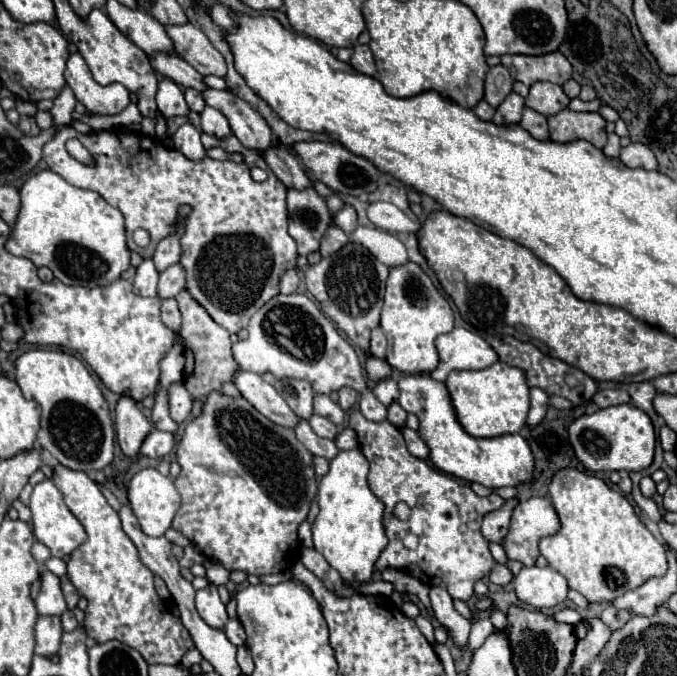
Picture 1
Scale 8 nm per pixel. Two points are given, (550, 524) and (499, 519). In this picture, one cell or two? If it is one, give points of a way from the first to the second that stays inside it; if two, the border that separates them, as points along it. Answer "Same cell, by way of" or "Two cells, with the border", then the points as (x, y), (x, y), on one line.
Two cells, with the border (501, 544), (502, 540), (504, 540), (506, 534), (508, 533), (511, 524), (512, 512), (514, 511), (514, 508), (519, 504), (519, 502)

